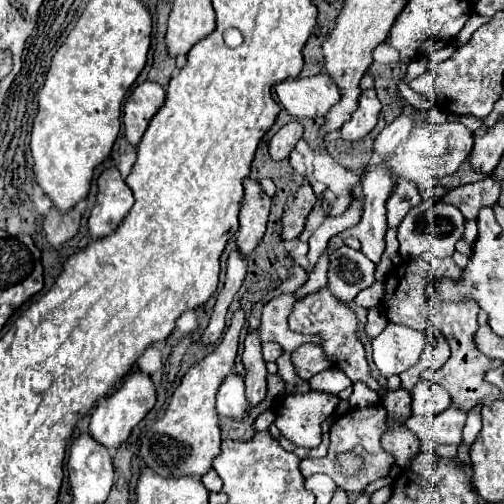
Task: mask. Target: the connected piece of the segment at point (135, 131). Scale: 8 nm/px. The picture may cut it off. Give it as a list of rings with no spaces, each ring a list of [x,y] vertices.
[[[143,81],[133,89],[123,107],[125,137],[131,145],[139,145],[143,133],[149,127],[149,121],[159,111],[163,101],[165,101],[165,89],[159,83]]]

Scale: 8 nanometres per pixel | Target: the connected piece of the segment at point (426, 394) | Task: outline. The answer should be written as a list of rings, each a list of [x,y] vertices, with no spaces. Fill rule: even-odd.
[[[421,379],[415,389],[411,391],[411,411],[415,417],[425,415],[437,415],[451,407],[451,397],[441,389],[441,385],[435,385],[427,379]]]

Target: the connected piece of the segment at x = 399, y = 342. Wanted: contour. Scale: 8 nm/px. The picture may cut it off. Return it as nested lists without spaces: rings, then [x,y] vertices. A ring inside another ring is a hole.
[[[389,321],[373,341],[373,361],[379,373],[383,377],[391,377],[411,369],[421,359],[427,341],[427,333]]]

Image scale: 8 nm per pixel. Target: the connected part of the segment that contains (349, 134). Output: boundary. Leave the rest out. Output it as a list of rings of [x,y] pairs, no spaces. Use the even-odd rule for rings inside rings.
[[[373,89],[363,91],[357,103],[357,109],[351,113],[351,119],[341,127],[341,139],[345,141],[363,139],[377,125],[379,111],[381,111],[381,103],[375,91]]]

